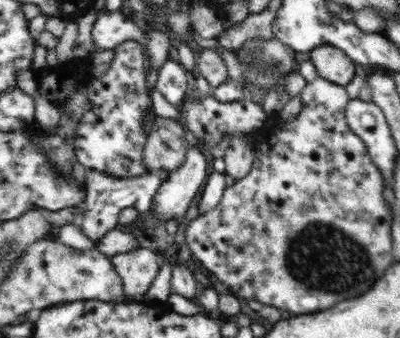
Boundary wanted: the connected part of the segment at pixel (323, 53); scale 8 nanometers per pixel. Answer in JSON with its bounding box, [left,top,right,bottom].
[309,45,355,86]

